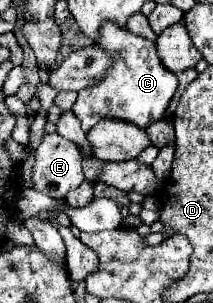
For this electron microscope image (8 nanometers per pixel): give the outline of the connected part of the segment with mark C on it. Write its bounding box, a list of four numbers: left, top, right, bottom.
[73,23,177,131]

